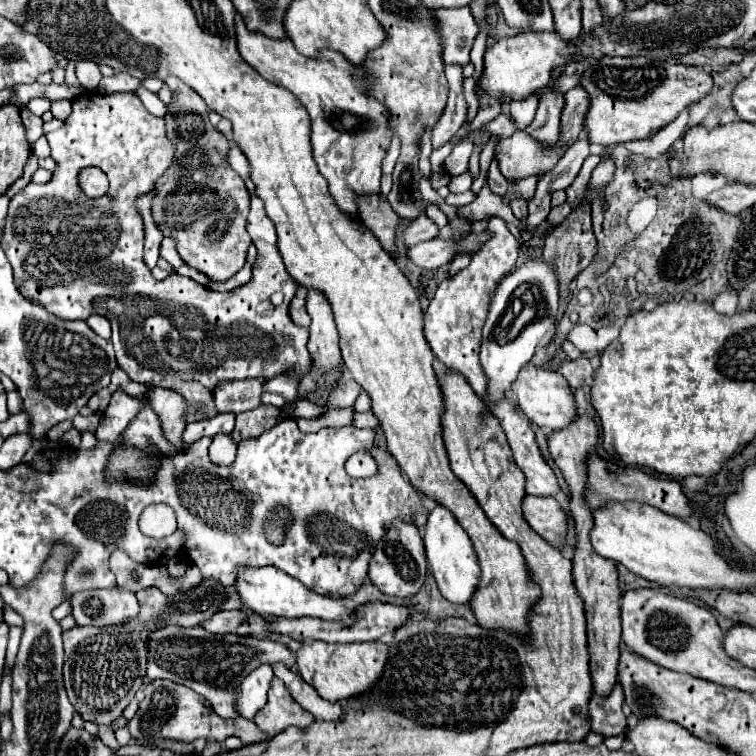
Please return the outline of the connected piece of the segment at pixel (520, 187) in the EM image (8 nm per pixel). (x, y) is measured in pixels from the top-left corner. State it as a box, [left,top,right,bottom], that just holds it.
[511,176,539,200]

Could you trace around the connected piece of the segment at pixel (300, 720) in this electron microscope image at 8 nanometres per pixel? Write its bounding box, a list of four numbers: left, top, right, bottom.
[255,678,315,736]

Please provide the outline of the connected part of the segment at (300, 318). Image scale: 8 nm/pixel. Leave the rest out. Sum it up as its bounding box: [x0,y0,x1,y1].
[289,292,305,326]

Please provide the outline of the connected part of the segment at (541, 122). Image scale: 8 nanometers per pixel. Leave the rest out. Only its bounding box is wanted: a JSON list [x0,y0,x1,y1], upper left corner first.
[525,64,565,146]

